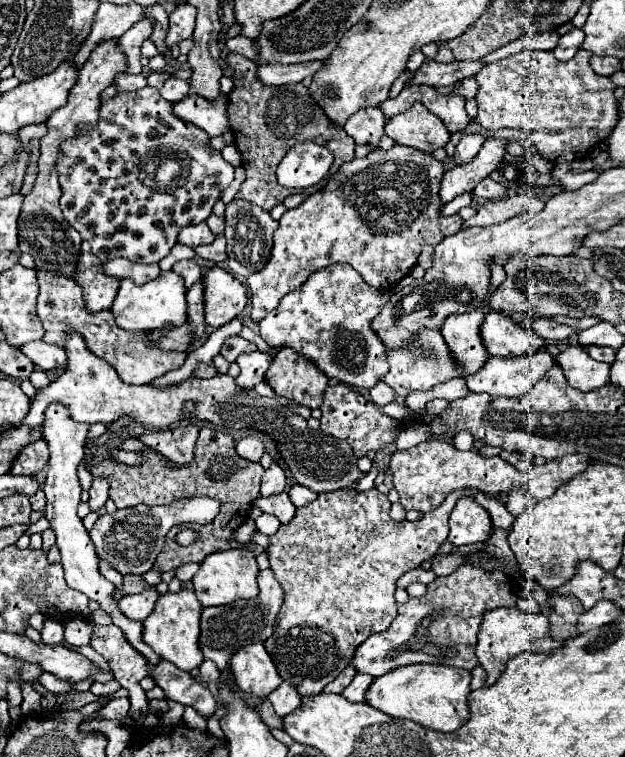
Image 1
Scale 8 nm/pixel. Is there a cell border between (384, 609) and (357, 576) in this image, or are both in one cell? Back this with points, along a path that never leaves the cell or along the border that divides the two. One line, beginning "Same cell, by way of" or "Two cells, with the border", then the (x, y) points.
Same cell, by way of (372, 590)

